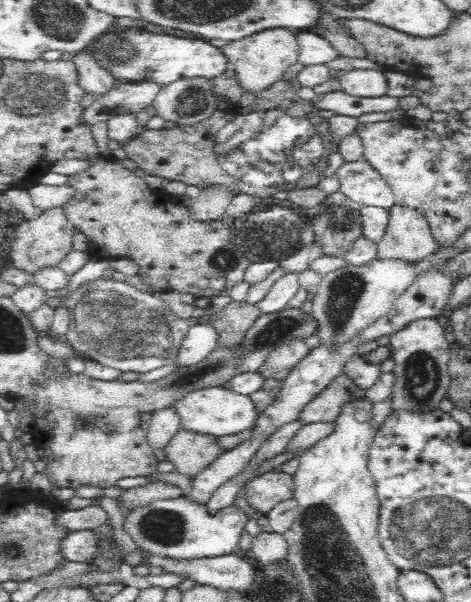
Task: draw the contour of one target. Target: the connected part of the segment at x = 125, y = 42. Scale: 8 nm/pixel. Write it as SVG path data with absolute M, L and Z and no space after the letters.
M112 26L91 40L84 49L100 68L112 75L116 84L153 82L161 89L186 77L196 76L204 81L213 79L222 74L227 66L221 49L212 46L208 41L152 33L136 27Z

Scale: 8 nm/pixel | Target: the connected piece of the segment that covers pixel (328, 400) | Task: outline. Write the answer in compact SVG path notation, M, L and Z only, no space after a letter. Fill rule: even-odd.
M340 374L300 409L295 420L302 425L333 422L341 404L364 394L345 374Z

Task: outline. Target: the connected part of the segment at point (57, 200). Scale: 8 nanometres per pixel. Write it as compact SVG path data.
M38 183L31 184L26 188L32 205L39 213L64 207L75 196L75 189L68 183L59 186Z

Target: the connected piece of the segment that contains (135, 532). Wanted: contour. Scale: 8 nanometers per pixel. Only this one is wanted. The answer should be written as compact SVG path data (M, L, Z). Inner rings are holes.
M183 494L175 499L164 497L131 508L122 528L143 554L168 560L202 560L230 555L248 519L249 515L236 505L212 513L206 503Z

